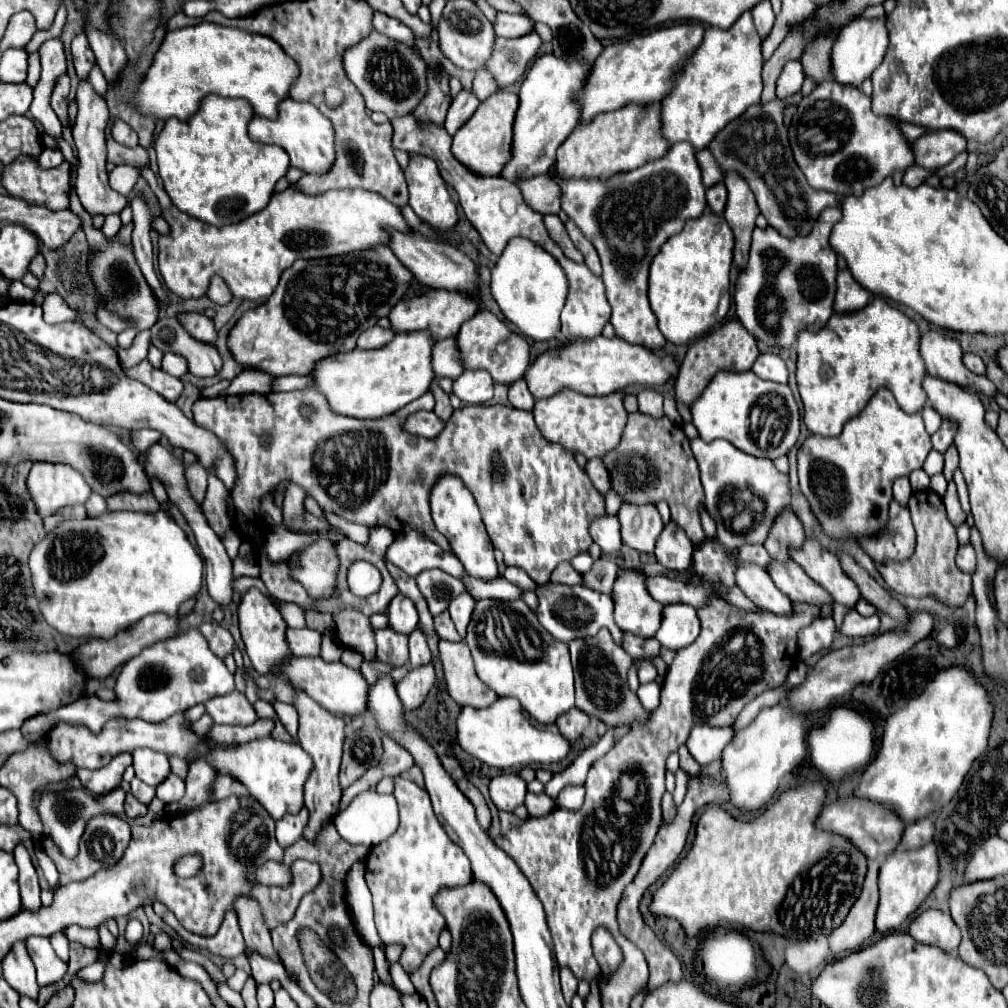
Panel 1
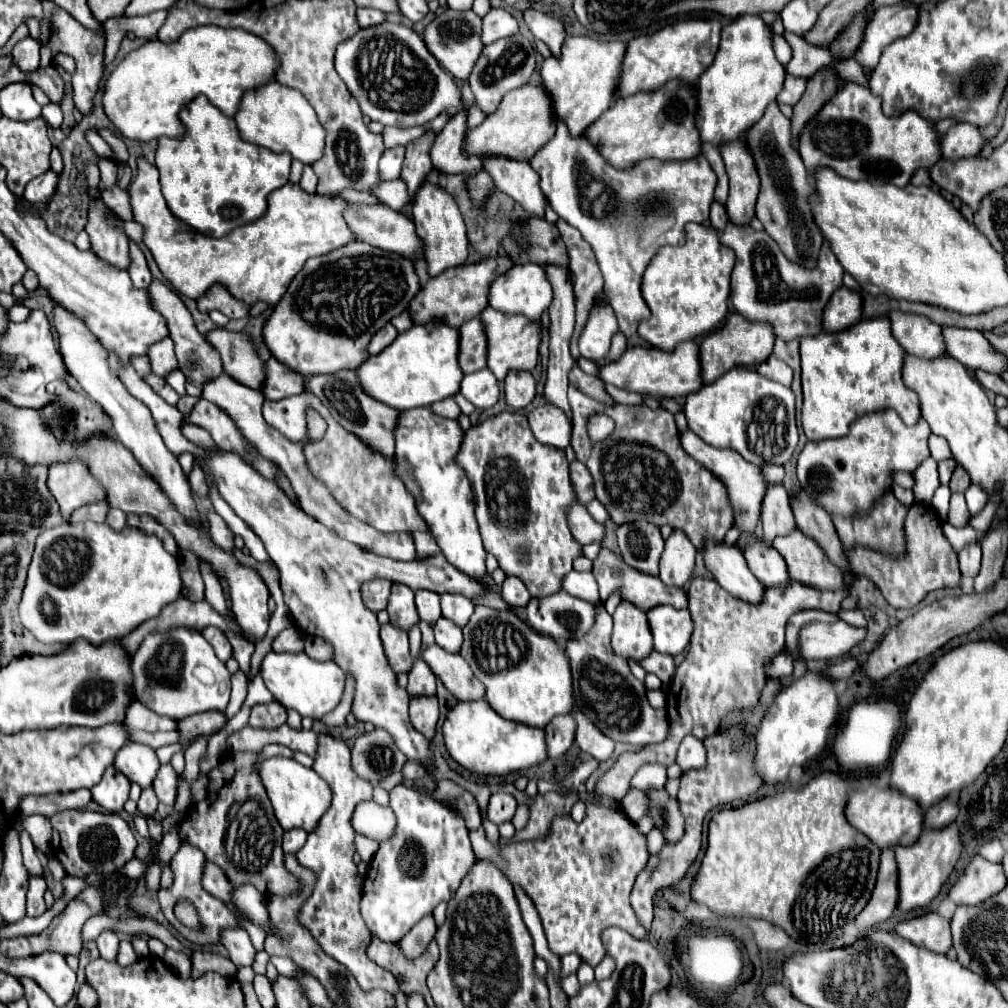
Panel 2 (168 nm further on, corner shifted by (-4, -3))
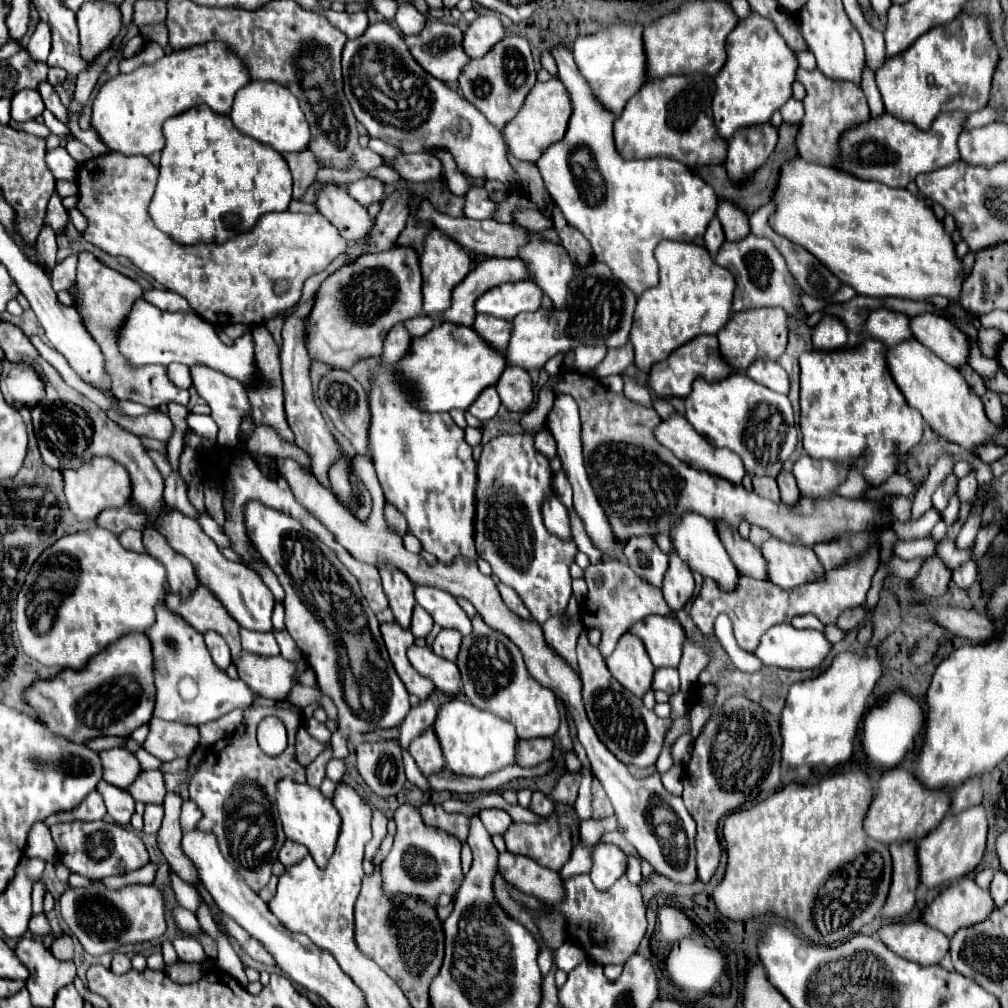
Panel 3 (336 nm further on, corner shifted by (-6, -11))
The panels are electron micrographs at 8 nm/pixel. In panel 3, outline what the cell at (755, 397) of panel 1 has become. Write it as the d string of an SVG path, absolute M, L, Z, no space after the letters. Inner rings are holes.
M756 359L746 369L746 375L732 373L730 377L716 383L696 379L692 383L692 393L686 397L686 419L714 447L728 447L730 451L738 453L750 475L776 477L784 461L794 453L798 443L794 411L786 395L790 391L788 373L778 361Z

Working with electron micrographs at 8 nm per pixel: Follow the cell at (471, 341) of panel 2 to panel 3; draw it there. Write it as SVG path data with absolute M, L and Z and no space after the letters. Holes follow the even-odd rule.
M476 315L474 331L496 351L504 351L510 339L510 321L492 315Z

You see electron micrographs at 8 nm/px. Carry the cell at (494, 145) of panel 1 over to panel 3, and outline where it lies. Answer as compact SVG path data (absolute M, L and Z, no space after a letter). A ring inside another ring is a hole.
M556 77L546 83L536 83L530 89L526 103L522 105L522 111L518 111L518 115L502 129L504 143L516 159L536 161L548 145L552 145L564 137L570 113L572 113L572 105L570 105L568 91Z

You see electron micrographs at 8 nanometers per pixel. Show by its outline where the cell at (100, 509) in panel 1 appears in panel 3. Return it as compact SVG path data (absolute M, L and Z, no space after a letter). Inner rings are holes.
M126 529L126 531L122 531L122 535L118 535L118 541L120 541L126 549L130 549L130 551L144 551L142 533L140 533L140 531Z

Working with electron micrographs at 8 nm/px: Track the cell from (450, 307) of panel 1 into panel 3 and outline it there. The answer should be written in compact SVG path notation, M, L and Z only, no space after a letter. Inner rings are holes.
M484 259L474 271L466 275L466 279L454 287L452 305L446 315L440 317L440 321L450 321L456 325L472 325L476 311L474 301L486 291L500 283L518 281L518 279L530 279L526 271L526 263L518 259Z

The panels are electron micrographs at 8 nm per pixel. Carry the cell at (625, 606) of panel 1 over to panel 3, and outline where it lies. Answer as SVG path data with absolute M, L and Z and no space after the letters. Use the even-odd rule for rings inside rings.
M622 635L614 653L606 659L610 673L634 695L642 697L652 683L654 665L646 655L646 647L636 635Z

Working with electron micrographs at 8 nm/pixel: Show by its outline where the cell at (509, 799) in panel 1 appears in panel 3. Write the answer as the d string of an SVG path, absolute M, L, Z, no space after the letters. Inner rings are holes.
M498 807L484 809L484 811L480 813L480 819L482 819L482 823L484 823L484 827L488 829L490 835L504 833L504 831L512 825L512 817L510 817L504 809L498 809Z

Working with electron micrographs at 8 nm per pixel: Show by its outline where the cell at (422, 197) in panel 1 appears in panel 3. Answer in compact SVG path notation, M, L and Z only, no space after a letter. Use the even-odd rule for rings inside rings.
M432 227L430 233L424 237L424 251L420 255L420 269L422 269L422 281L424 281L424 285L422 285L424 315L436 317L450 307L450 291L470 271L470 257L464 247L458 247L454 243L454 239L450 239L448 235L442 235L442 231Z

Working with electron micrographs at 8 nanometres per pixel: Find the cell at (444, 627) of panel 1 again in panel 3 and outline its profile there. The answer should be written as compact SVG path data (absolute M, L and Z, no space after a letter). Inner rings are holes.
M442 629L436 635L436 639L432 643L432 649L440 657L456 661L456 655L458 655L458 649L460 649L460 641L462 641L462 635L458 635L456 629Z

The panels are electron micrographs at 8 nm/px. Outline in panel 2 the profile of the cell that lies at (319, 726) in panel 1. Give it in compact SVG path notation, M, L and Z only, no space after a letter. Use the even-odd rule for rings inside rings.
M328 735L318 737L318 755L314 759L314 771L330 785L332 789L332 805L324 819L320 819L320 827L308 835L306 845L296 853L296 859L302 867L312 869L318 877L316 887L308 901L298 909L296 919L302 927L306 927L316 943L322 947L326 955L342 963L358 981L358 985L364 991L372 989L384 989L392 995L396 995L398 983L394 975L380 965L376 965L372 959L366 955L366 947L370 943L370 931L360 915L360 883L358 883L358 871L352 861L352 855L356 853L354 847L354 827L352 827L352 815L354 809L360 801L370 801L372 799L372 785L364 779L360 779L352 765L350 765L350 749L346 747L344 741L332 739Z

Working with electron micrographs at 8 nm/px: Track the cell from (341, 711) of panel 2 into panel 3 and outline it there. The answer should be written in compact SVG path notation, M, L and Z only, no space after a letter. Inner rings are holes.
M326 743L326 749L306 768L307 783L312 787L320 788L325 778L325 768L332 759L332 745Z

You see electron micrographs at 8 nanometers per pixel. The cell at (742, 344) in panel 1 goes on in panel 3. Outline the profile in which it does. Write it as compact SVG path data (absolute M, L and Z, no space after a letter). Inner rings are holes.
M750 309L742 313L734 313L728 323L718 331L720 353L724 361L734 371L746 371L750 363L758 357L768 357L772 361L780 359L788 341L788 319L782 309Z

